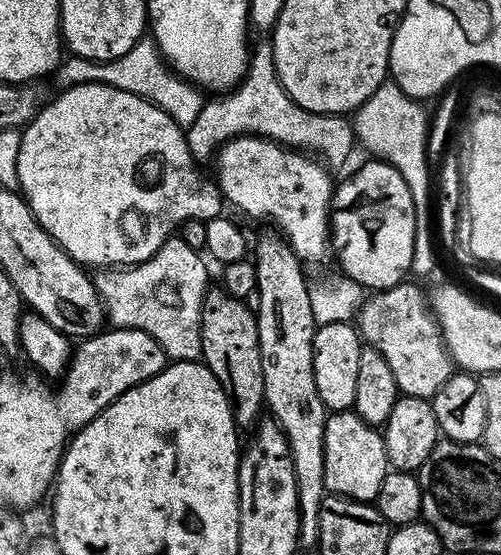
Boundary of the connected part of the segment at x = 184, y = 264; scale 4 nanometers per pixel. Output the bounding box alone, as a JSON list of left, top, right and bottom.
[97,237,207,361]

